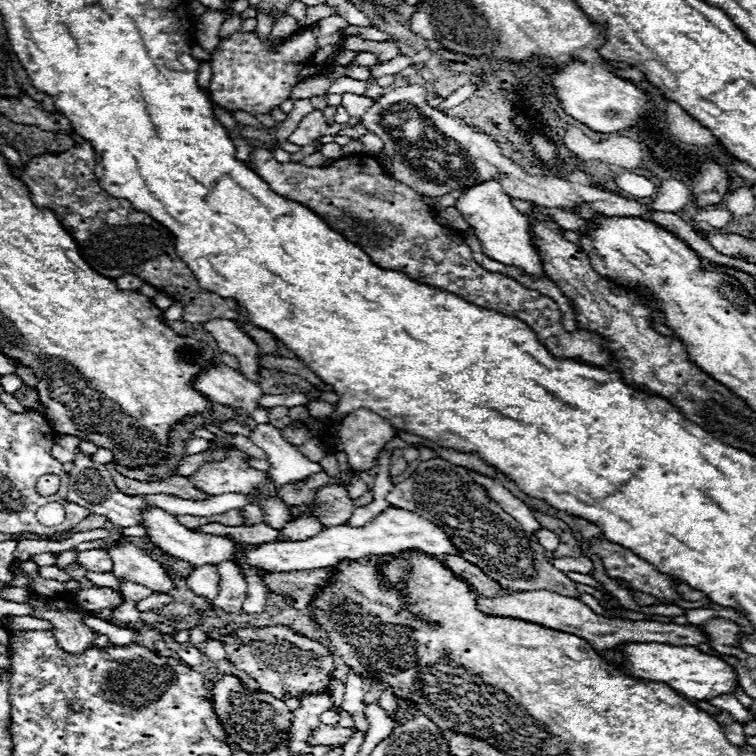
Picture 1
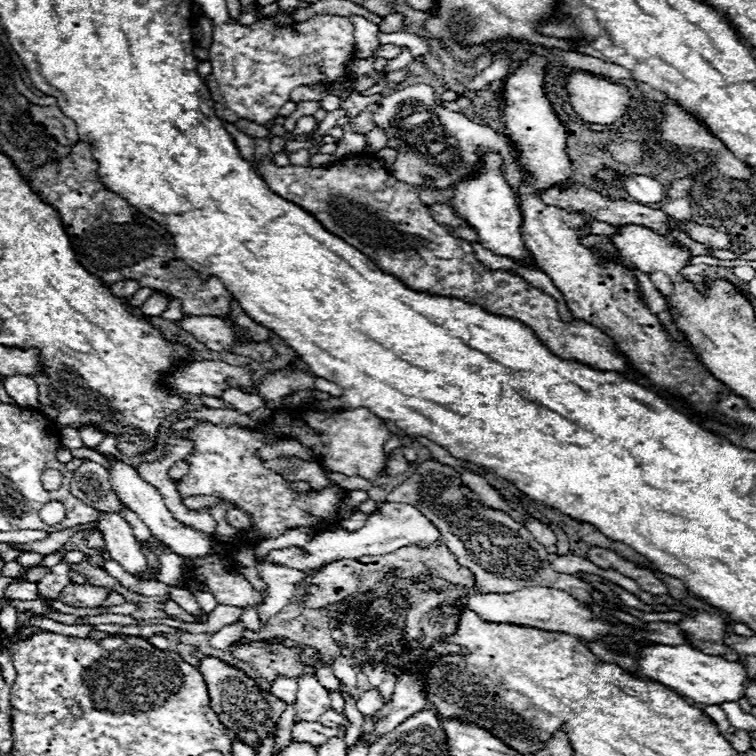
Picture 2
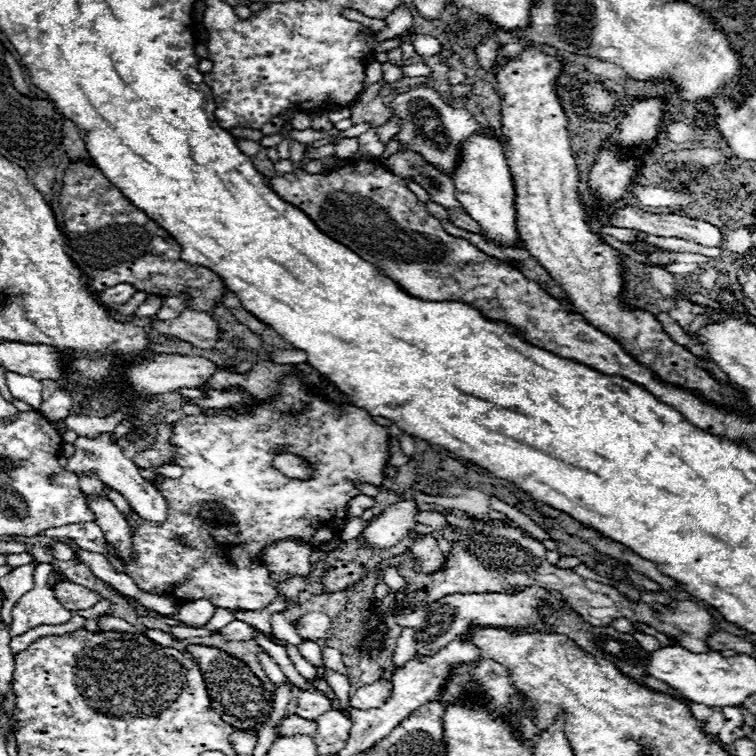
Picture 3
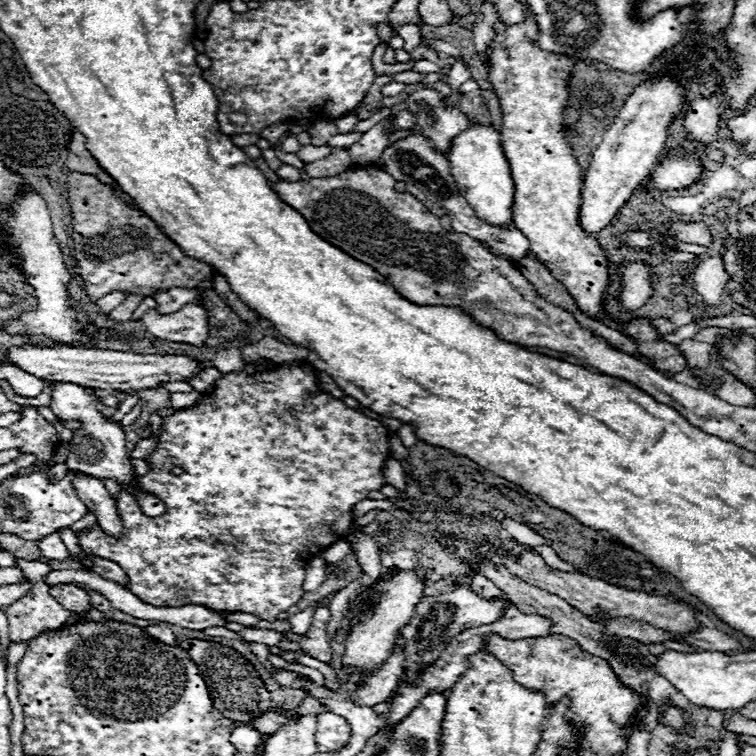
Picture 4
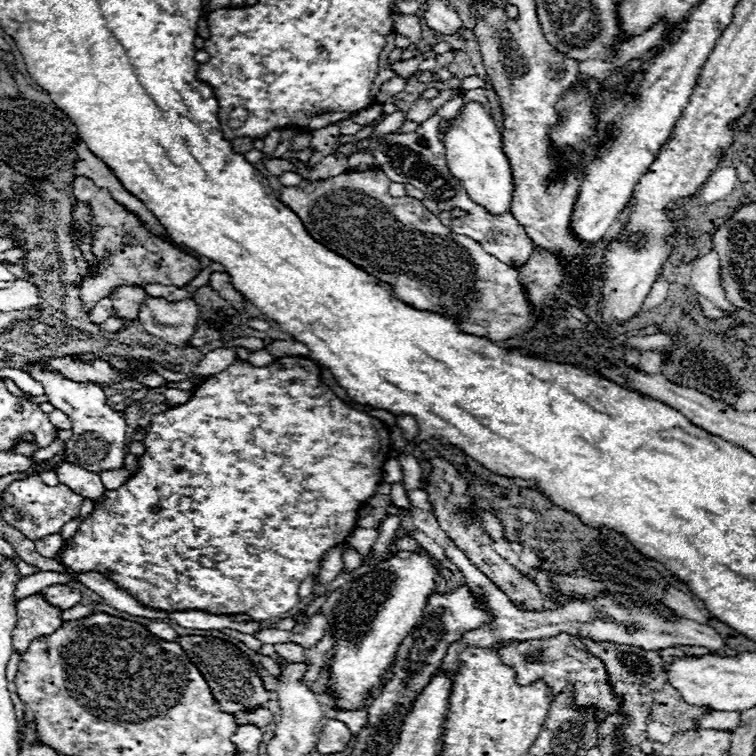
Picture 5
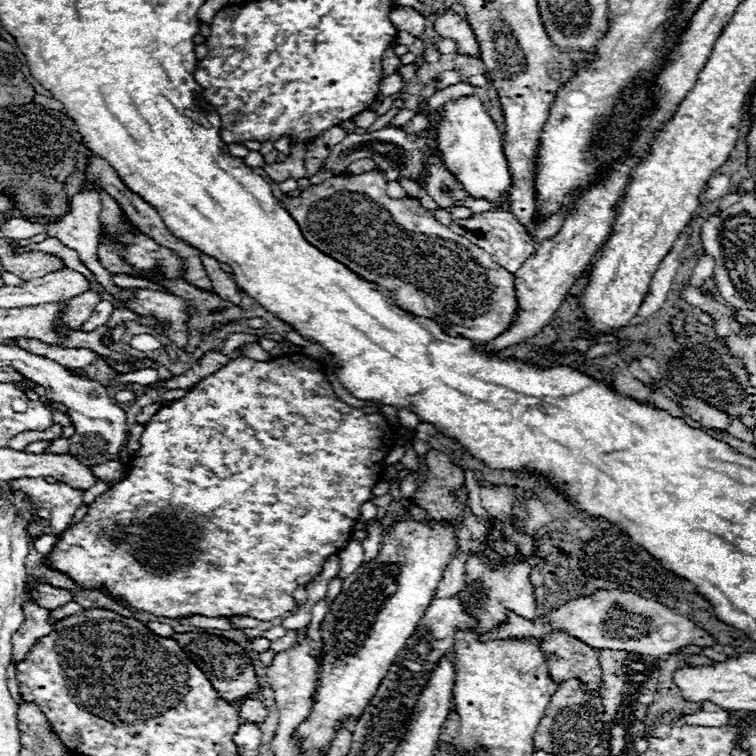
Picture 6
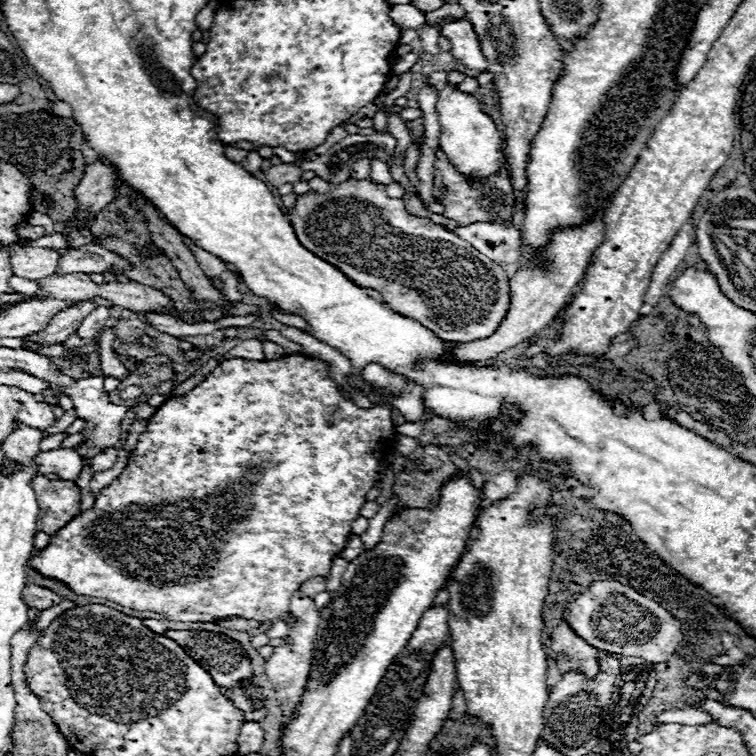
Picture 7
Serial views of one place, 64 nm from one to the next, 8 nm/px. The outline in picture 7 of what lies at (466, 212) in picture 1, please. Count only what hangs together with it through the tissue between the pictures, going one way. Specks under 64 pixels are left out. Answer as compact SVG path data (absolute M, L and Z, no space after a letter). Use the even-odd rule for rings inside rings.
M434 72L428 84L438 90L438 118L440 118L440 150L446 154L450 164L460 170L474 184L484 184L490 176L500 172L500 142L502 136L488 114L484 114L478 98L472 94L458 92L456 86L446 84L446 72Z

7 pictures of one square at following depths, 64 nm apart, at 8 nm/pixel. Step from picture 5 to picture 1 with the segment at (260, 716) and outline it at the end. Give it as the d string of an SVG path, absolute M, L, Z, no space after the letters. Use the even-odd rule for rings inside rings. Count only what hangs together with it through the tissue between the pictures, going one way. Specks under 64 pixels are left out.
M320 726L316 732L314 732L314 738L310 740L314 746L320 746L320 744L346 744L350 738L352 738L354 730L352 728L330 728L330 726Z

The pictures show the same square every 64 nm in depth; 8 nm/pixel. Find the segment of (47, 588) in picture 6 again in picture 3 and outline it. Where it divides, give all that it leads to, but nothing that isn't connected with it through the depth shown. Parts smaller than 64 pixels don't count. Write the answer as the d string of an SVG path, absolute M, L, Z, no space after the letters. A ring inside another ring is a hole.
M62 582L54 588L54 596L56 600L60 600L60 604L72 612L76 610L88 610L92 608L100 596L98 592L90 590L90 588L84 588L84 586L78 586L78 584L72 584L72 582Z

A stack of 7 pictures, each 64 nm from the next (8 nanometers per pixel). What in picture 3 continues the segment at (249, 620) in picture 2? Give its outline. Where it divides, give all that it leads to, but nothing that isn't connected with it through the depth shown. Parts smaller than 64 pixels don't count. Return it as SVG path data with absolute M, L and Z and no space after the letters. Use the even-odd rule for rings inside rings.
M250 627L253 630L257 645L266 650L268 655L280 666L283 674L290 680L290 682L300 689L308 688L309 684L307 680L295 670L286 654L285 648L267 639L266 636L255 627Z

